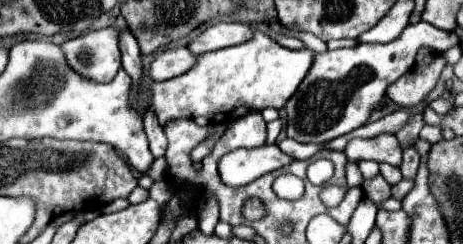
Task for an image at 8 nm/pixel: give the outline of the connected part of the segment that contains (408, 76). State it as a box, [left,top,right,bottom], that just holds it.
[387,53,447,107]

